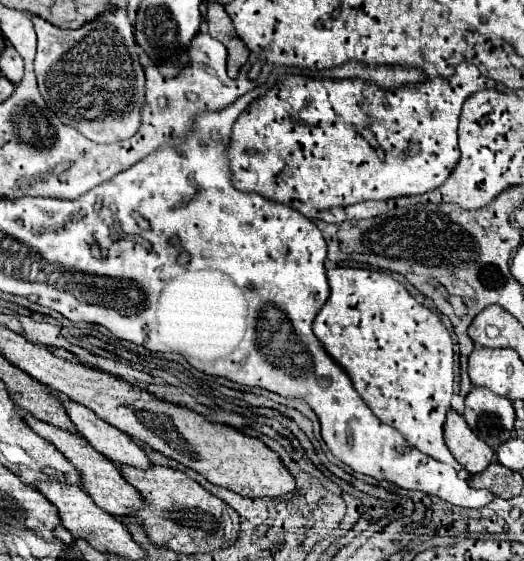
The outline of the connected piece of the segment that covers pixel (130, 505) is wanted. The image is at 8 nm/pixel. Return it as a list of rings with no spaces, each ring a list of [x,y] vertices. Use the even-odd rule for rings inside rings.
[[[24,414],[24,420],[28,422],[28,426],[42,438],[46,438],[48,442],[52,442],[58,450],[62,450],[62,454],[80,470],[80,476],[82,476],[82,488],[92,496],[92,500],[106,512],[110,512],[112,516],[132,516],[132,512],[140,510],[142,508],[142,496],[134,490],[134,486],[130,486],[124,476],[120,474],[120,468],[104,458],[100,452],[96,452],[90,442],[86,438],[82,438],[80,434],[72,434],[72,432],[66,432],[62,428],[56,428],[52,424],[46,424],[42,420],[36,420],[32,414]]]

